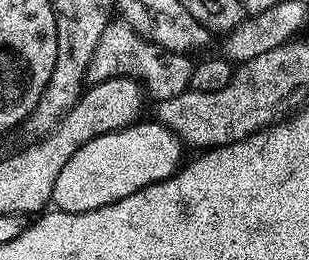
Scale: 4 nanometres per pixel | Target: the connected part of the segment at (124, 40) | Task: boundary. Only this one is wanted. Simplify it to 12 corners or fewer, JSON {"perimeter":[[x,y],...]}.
{"perimeter":[[114,19],[91,59],[94,82],[136,77],[154,102],[189,89],[192,56]]}

